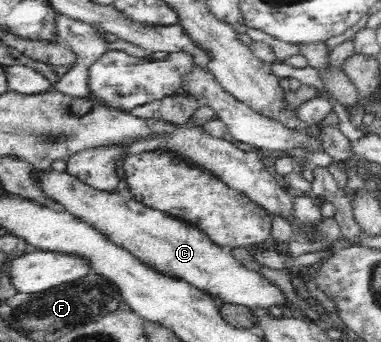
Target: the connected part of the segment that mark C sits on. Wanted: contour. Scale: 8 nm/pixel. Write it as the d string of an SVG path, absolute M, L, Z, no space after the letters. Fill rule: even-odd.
M41 170L35 174L35 177L41 183L47 197L63 205L65 210L104 234L109 242L122 246L139 262L157 272L191 284L192 287L208 293L213 299L223 300L224 303L237 304L250 309L271 308L271 306L285 306L285 304L289 306L279 286L275 286L259 272L247 269L233 257L229 249L211 242L207 235L194 226L149 208L133 198L93 188L69 173Z

